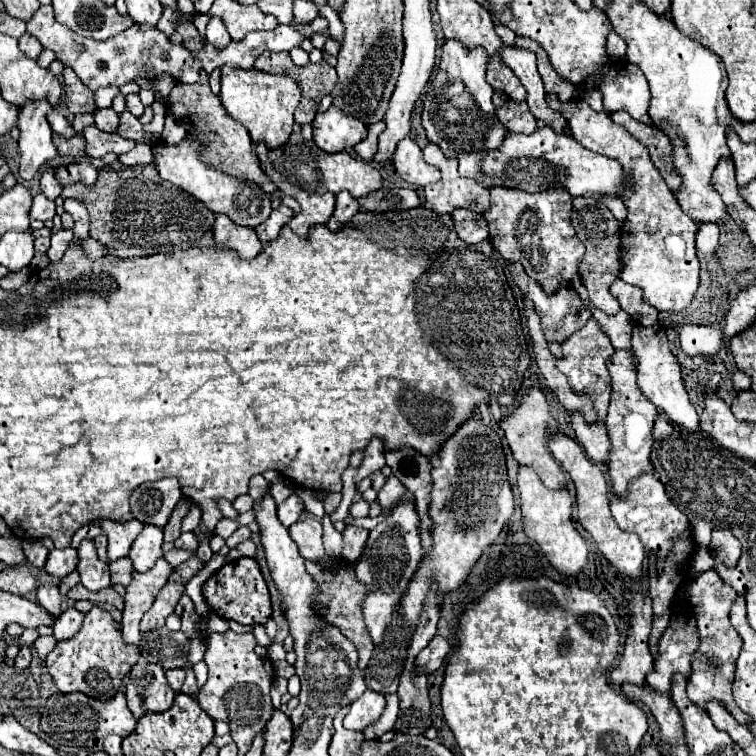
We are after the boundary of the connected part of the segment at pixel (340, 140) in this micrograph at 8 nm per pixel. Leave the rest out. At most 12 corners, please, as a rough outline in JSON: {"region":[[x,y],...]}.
{"region":[[330,106],[312,122],[324,152],[352,150],[366,126]]}

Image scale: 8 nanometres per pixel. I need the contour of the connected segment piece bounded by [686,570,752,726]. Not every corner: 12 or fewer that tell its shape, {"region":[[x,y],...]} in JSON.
{"region":[[714,570],[686,582],[700,648],[686,686],[696,706],[732,698],[742,638],[728,612],[738,594]]}

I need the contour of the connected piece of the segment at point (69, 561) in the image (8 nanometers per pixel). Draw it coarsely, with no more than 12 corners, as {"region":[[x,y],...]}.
{"region":[[76,548],[50,550],[46,572],[64,578],[78,566]]}

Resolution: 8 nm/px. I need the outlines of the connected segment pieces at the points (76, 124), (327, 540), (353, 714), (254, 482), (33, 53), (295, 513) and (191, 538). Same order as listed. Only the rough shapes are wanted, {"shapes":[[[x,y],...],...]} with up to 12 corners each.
{"shapes":[[[90,113],[76,114],[72,126],[79,135],[94,124]],[[322,519],[323,544],[331,557],[341,557],[342,535],[330,520]],[[366,690],[350,704],[344,728],[364,730],[384,710],[382,694]],[[254,476],[248,484],[248,494],[256,502],[270,490],[262,476]],[[28,32],[20,38],[20,50],[38,58],[42,44]],[[296,494],[278,504],[278,518],[286,528],[302,516],[304,504]],[[192,532],[180,534],[174,542],[182,550],[198,550],[198,540]]]}

